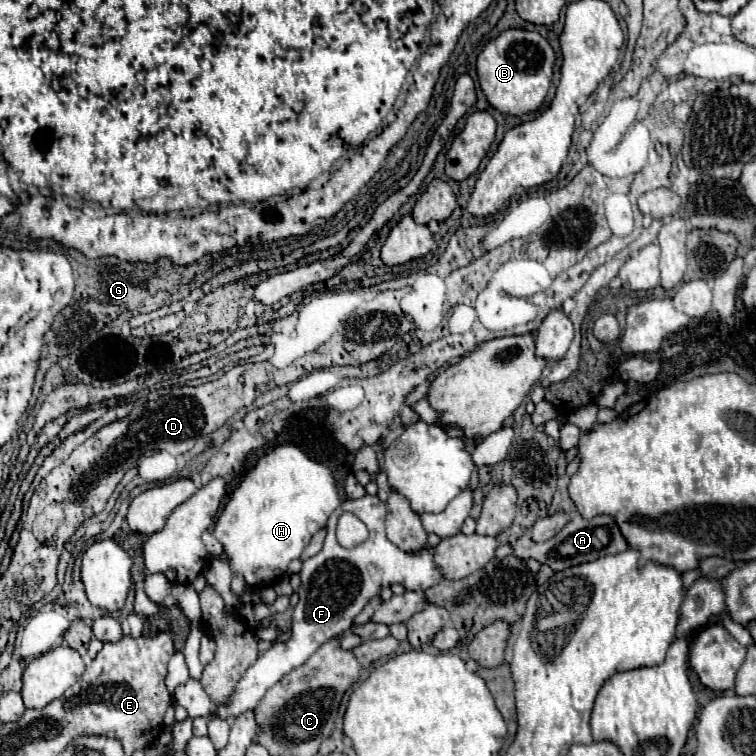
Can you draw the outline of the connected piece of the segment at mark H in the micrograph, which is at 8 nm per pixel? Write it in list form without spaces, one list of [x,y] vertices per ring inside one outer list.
[[[280,445],[270,453],[266,453],[264,457],[260,457],[258,463],[240,481],[240,485],[230,495],[224,511],[216,521],[214,537],[224,545],[234,575],[242,575],[246,583],[252,587],[266,587],[278,581],[278,577],[286,573],[292,559],[298,559],[302,555],[312,535],[326,525],[328,517],[338,505],[340,505],[340,495],[332,471],[302,453],[296,445]]]

